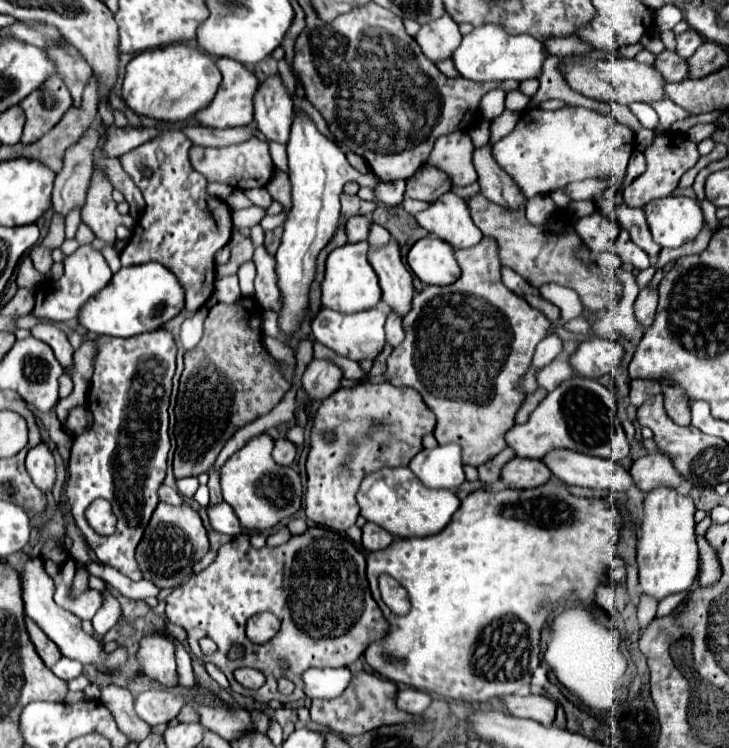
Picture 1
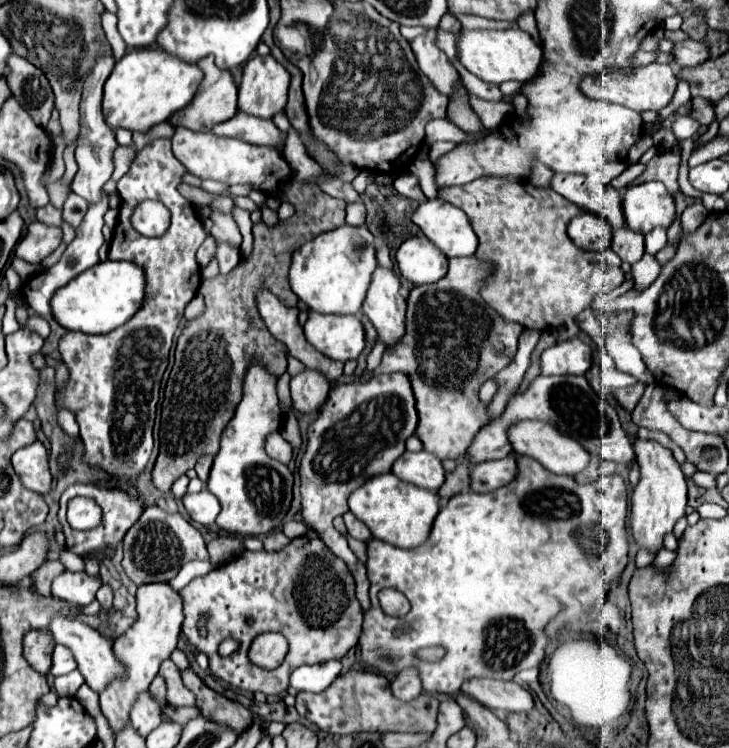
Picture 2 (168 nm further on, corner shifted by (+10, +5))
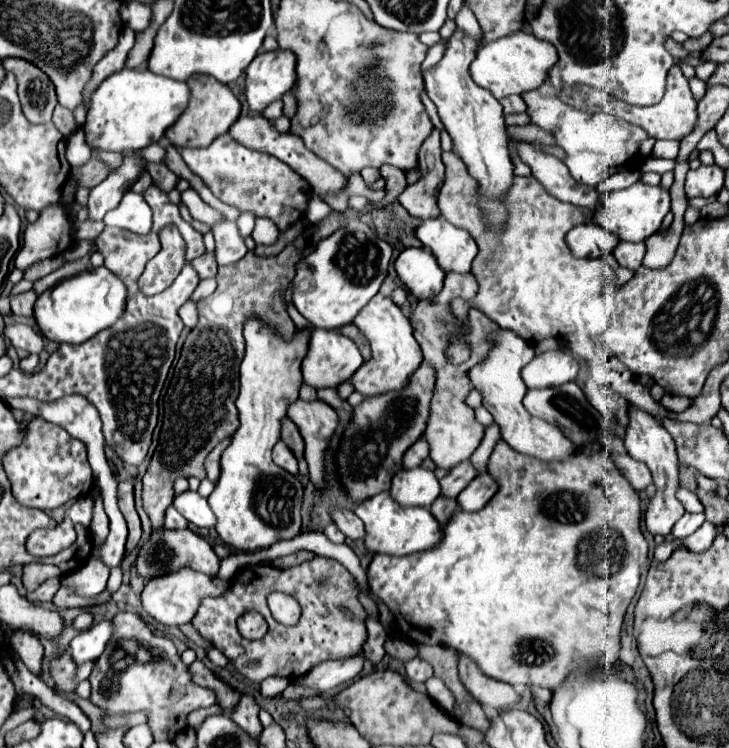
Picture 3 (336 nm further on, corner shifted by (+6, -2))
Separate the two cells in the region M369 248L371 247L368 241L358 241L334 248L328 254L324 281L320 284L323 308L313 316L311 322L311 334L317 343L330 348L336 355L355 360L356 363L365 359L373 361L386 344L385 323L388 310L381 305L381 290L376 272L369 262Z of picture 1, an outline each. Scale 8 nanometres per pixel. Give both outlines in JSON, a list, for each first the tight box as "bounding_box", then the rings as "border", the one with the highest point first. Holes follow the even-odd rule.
[{"bounding_box":[320,241,381,314],"border":[[[358,241],[334,248],[328,254],[324,281],[320,284],[320,300],[324,308],[353,314],[381,306],[381,290],[376,272],[369,262],[369,248],[368,241]]]},{"bounding_box":[311,305,388,363],"border":[[[382,305],[353,314],[341,314],[336,310],[323,307],[318,314],[313,316],[311,334],[317,343],[330,348],[336,355],[350,358],[350,360],[355,360],[356,363],[365,359],[373,361],[379,356],[386,344],[385,323],[387,313],[388,310]]]}]

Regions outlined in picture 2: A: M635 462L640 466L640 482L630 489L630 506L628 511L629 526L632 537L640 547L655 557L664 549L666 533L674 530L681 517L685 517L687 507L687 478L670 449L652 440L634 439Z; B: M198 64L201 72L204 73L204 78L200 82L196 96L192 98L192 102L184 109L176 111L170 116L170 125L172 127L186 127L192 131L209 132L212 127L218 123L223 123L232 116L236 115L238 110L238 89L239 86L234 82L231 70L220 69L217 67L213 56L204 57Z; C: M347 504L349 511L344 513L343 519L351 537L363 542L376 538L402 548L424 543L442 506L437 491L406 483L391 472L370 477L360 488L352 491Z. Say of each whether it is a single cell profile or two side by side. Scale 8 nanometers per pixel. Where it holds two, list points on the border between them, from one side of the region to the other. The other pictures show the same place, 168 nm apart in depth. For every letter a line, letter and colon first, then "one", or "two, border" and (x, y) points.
A: one
B: one
C: two, border (349, 509), (369, 528), (373, 537)

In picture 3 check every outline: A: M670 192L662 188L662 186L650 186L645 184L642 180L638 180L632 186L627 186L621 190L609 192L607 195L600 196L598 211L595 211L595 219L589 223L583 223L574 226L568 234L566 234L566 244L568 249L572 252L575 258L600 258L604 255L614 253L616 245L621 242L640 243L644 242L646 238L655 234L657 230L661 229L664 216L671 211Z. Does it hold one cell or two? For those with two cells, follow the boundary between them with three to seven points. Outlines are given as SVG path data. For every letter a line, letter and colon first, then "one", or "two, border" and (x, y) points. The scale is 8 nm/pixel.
A: two, border (594, 220), (608, 230), (621, 240)

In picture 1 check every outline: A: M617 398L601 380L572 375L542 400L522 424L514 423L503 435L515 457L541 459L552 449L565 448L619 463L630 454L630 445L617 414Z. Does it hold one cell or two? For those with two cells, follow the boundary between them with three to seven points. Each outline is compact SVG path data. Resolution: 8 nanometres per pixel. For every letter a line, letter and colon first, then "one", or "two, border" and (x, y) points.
A: one

